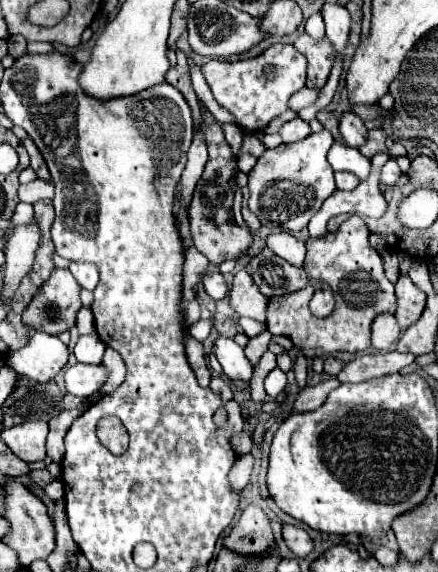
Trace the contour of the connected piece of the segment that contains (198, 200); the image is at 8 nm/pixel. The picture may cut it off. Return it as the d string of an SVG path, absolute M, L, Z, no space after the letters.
M203 103L201 111L209 115L209 119L205 119L205 143L209 143L209 159L193 193L193 201L189 207L189 223L197 251L201 251L209 259L209 263L221 265L223 261L237 259L241 253L245 253L253 243L253 235L229 219L229 209L233 205L233 191L229 189L229 179L237 173L237 167L231 161L231 149L225 141L223 125L215 121L215 117L207 111Z

